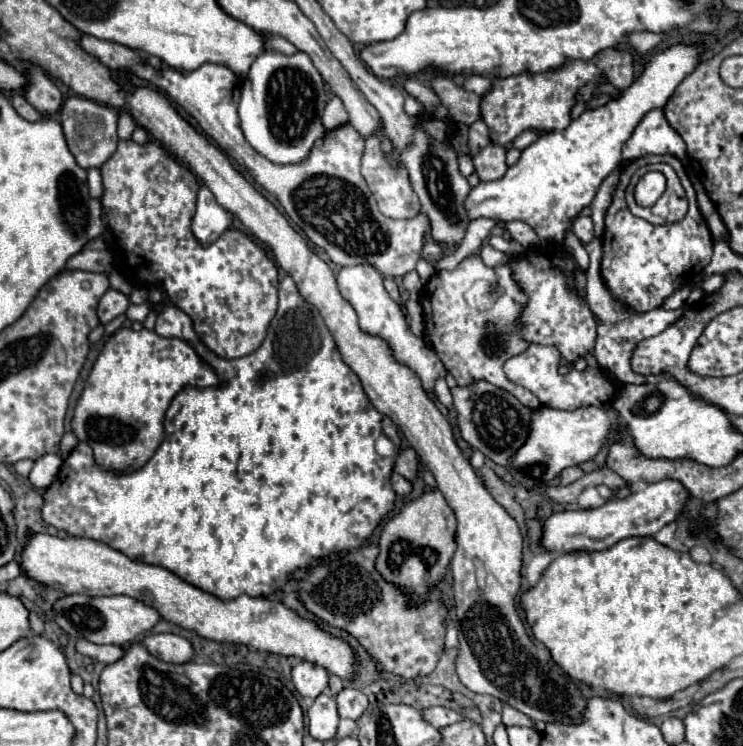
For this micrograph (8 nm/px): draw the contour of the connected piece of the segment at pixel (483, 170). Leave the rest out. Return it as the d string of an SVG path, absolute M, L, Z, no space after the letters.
M488 144L476 158L474 158L476 174L484 180L498 180L506 174L506 148L498 144Z

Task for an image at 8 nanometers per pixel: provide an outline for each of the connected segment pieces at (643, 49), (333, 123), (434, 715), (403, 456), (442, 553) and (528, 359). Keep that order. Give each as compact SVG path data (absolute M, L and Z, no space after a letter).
M636 32L628 36L630 46L634 46L634 50L638 52L640 58L644 58L654 46L658 46L664 40L664 36L660 34L652 34L652 32Z
M334 96L334 98L328 102L326 110L324 110L322 124L324 124L326 130L334 130L334 128L338 128L338 126L342 126L342 124L346 124L346 122L348 122L346 110L340 106L338 96Z
M434 706L434 708L424 710L424 718L436 728L444 728L444 726L450 726L454 722L462 722L464 720L464 716L460 716L458 712L450 710L450 708L442 708L442 706Z
M406 448L398 454L394 472L398 472L400 476L404 476L406 480L412 480L416 476L416 472L418 472L418 456L416 456L413 448Z
M438 490L426 492L420 498L402 506L398 514L394 514L382 528L380 534L380 556L376 562L378 572L384 580L420 596L426 596L428 588L436 586L454 556L456 542L456 518L452 508L446 504L444 496Z
M530 344L526 352L520 356L514 356L504 364L506 376L534 392L542 406L548 408L560 408L560 410L576 410L582 406L600 406L600 404L610 404L616 398L618 390L618 380L604 370L604 368L586 368L586 370L576 370L574 364L568 368L566 374L560 374L560 364L564 364L558 348L554 346L544 346L544 344Z

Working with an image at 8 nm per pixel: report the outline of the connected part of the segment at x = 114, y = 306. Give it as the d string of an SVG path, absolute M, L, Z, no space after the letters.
M110 288L110 290L102 296L102 300L100 300L100 304L98 304L100 324L106 326L106 324L112 322L116 316L124 314L126 308L128 308L128 296L124 296L122 292Z

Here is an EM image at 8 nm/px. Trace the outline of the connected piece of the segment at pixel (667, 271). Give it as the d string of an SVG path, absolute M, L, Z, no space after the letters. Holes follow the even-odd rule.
M644 156L644 158L634 160L634 164L628 164L622 168L614 202L606 212L606 230L602 236L602 246L604 246L604 258L602 258L600 274L602 274L604 284L612 290L612 294L618 300L628 304L628 308L632 308L636 312L648 312L648 310L658 308L672 292L676 292L684 284L690 284L706 268L706 264L712 258L712 246L714 246L712 234L708 232L708 224L706 224L702 212L698 210L696 192L692 188L692 182L690 182L688 174L684 172L684 166L680 164L678 158ZM652 162L668 162L676 170L676 174L686 190L688 212L680 222L676 222L672 226L648 224L646 220L634 216L626 208L626 186L630 184L632 174L638 168L652 164Z

